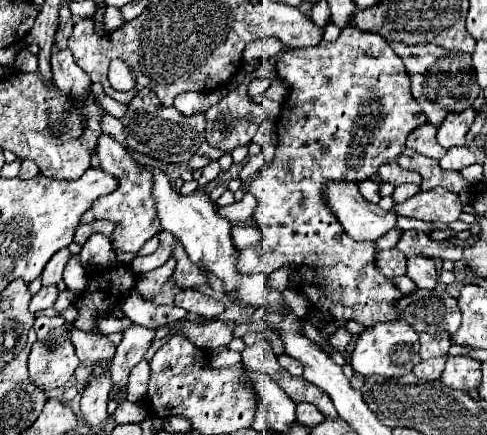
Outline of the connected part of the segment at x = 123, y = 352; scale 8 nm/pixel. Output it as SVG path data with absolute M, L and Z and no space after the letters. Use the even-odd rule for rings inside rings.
M132 324L122 332L122 342L116 348L116 356L112 360L112 384L126 386L130 370L144 360L148 348L152 346L156 330L148 330Z

